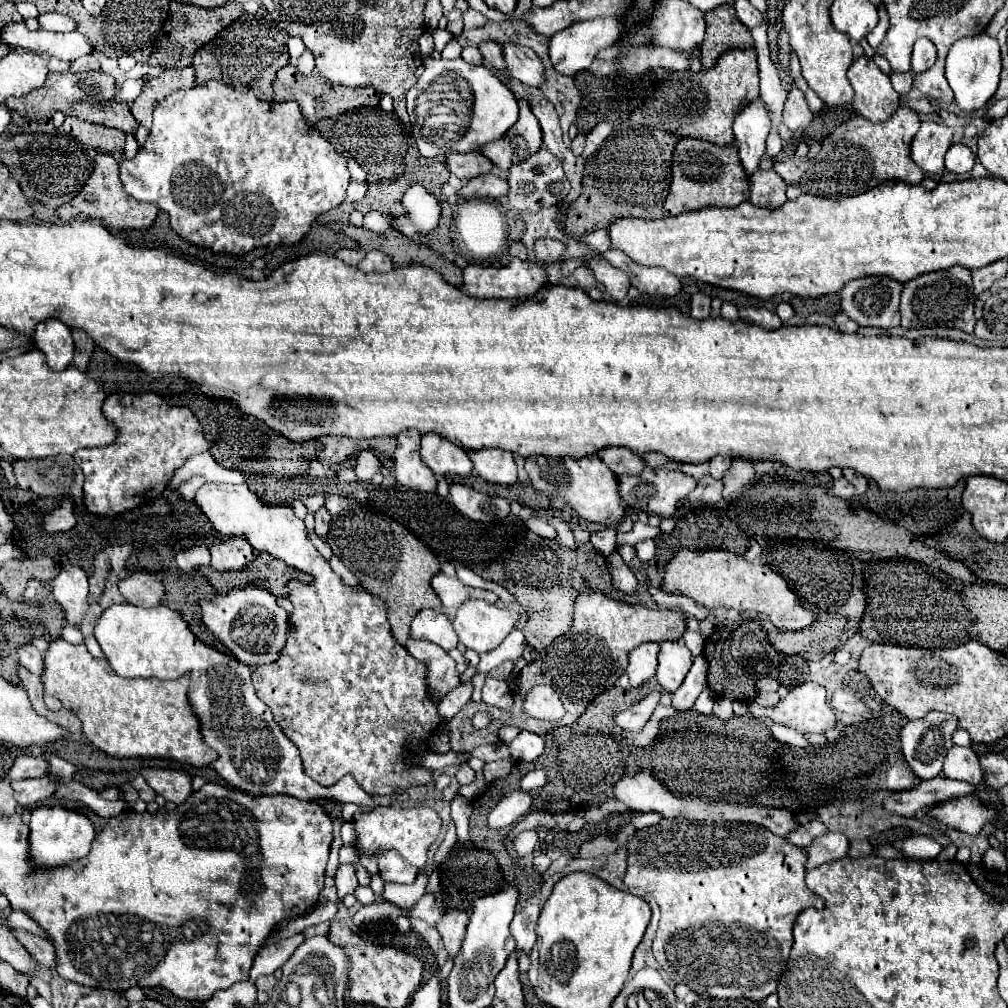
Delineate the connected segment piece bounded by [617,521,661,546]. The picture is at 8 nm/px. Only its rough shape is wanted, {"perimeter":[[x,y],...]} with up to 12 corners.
{"perimeter":[[636,521],[631,532],[617,532],[617,542],[635,546],[661,530]]}

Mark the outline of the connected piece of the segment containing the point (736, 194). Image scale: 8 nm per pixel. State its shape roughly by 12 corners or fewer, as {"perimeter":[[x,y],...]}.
{"perimeter":[[683,138],[665,214],[749,200],[737,144]]}

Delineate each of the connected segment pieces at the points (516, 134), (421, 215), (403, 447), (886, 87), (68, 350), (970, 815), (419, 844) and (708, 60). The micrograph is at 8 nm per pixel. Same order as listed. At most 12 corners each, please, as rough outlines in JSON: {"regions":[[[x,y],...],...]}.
{"regions":[[[517,94],[519,120],[481,148],[501,170],[543,144],[539,120]],[[421,184],[405,192],[393,228],[413,238],[439,224],[439,202]],[[405,430],[393,452],[395,480],[435,492],[437,480],[419,460],[421,434]],[[859,56],[847,78],[853,108],[885,122],[899,108],[887,74]],[[49,318],[35,326],[35,346],[51,370],[71,364],[71,328]],[[975,796],[943,802],[931,814],[943,824],[977,836],[995,820]],[[433,808],[355,812],[357,850],[397,850],[421,868],[441,820]],[[729,4],[705,14],[703,68],[733,48],[751,48],[747,26]]]}

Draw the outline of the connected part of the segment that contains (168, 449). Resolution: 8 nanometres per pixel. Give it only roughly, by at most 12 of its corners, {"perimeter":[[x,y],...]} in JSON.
{"perimeter":[[145,394],[107,396],[119,428],[73,456],[85,506],[117,516],[161,496],[209,450],[199,418]]}

